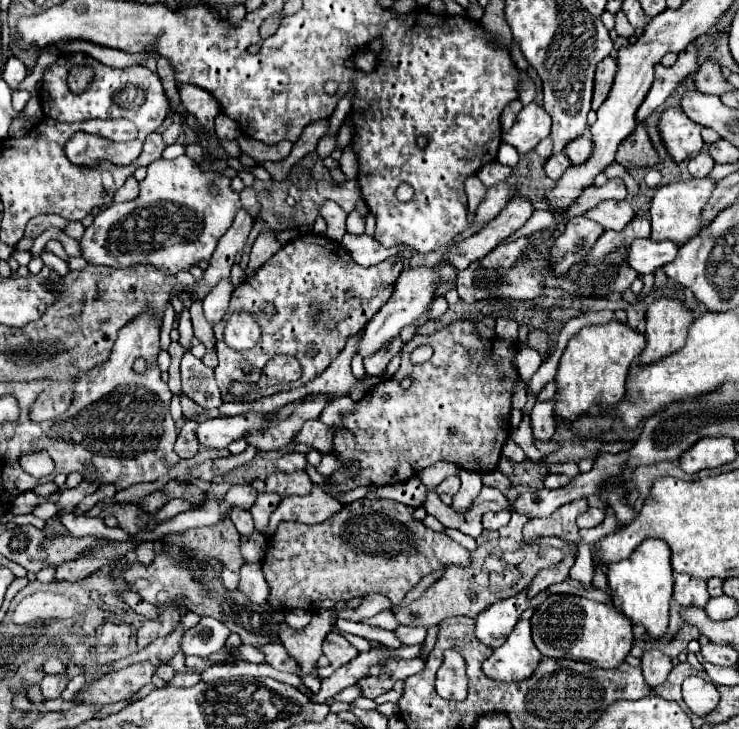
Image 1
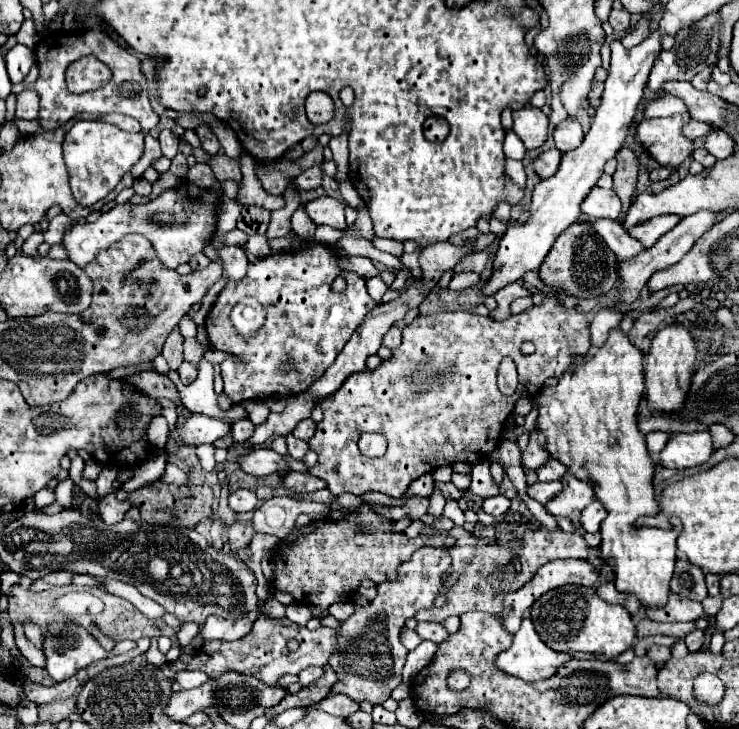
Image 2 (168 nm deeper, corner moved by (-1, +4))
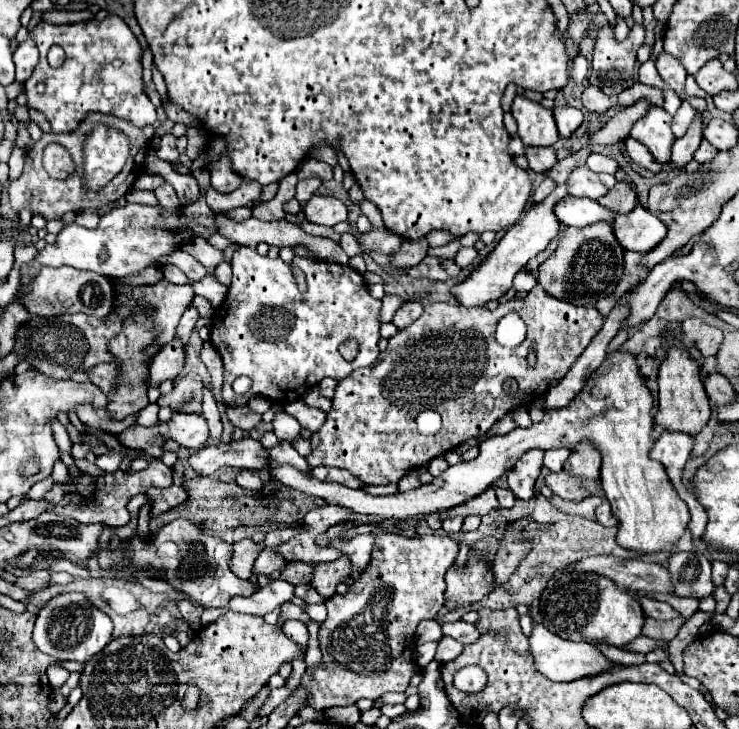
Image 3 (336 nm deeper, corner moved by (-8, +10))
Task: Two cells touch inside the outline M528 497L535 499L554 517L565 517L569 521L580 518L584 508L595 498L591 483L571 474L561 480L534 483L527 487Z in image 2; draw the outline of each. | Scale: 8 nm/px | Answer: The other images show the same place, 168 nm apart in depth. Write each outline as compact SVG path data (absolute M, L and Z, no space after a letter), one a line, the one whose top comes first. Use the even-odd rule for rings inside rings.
M571 474L562 477L563 488L555 499L544 506L544 509L554 517L565 517L569 521L580 518L584 508L595 498L591 483L582 481Z
M539 480L537 483L527 487L527 494L528 497L545 505L552 499L555 499L562 492L562 488L562 480L554 480L552 482L540 482Z

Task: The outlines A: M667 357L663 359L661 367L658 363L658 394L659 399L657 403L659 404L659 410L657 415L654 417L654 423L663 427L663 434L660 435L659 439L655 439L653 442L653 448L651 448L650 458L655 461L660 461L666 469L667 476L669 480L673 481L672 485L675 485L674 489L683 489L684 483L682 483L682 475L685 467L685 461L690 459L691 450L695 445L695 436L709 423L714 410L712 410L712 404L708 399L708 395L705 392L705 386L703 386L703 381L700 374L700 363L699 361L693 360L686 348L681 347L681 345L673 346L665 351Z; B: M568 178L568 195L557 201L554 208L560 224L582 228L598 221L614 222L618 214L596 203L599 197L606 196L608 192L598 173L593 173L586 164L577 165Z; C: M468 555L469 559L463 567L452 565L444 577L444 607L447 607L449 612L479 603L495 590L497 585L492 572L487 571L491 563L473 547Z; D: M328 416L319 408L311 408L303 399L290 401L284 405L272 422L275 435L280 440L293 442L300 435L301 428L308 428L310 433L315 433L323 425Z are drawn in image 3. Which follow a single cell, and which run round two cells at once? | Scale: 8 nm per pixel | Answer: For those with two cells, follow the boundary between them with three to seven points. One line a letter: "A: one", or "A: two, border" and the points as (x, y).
A: two, border (664, 430), (680, 431), (694, 436)
B: two, border (568, 194), (587, 196), (595, 200)
C: one
D: two, border (283, 411), (290, 414), (301, 427)

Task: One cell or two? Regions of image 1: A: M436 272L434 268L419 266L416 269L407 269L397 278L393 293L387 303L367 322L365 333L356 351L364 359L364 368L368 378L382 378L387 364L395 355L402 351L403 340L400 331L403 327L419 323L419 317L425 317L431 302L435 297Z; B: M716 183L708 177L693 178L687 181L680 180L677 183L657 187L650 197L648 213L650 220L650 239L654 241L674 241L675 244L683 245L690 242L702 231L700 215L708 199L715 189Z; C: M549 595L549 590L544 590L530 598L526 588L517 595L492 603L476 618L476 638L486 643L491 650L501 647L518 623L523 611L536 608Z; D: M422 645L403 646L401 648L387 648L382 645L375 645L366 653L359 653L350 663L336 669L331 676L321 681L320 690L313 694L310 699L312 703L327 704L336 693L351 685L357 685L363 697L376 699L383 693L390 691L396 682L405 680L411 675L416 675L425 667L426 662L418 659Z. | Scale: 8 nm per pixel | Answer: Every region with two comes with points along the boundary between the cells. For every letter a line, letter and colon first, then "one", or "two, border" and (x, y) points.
A: two, border (399, 336), (397, 335), (392, 338), (374, 353), (363, 358)
B: one
C: one
D: two, border (417, 657), (384, 657), (378, 663), (375, 663), (356, 684)

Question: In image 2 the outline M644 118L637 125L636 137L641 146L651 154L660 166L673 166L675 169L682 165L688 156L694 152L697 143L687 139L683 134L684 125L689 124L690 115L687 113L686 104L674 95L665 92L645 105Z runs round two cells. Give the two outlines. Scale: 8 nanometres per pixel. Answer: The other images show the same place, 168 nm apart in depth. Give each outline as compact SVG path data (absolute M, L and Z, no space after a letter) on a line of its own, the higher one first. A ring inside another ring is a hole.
M665 92L647 102L643 116L644 118L662 118L685 112L687 112L687 107L684 101Z
M687 112L662 118L643 118L637 125L638 142L660 166L677 169L697 145L683 134L684 125L689 124L690 118Z

